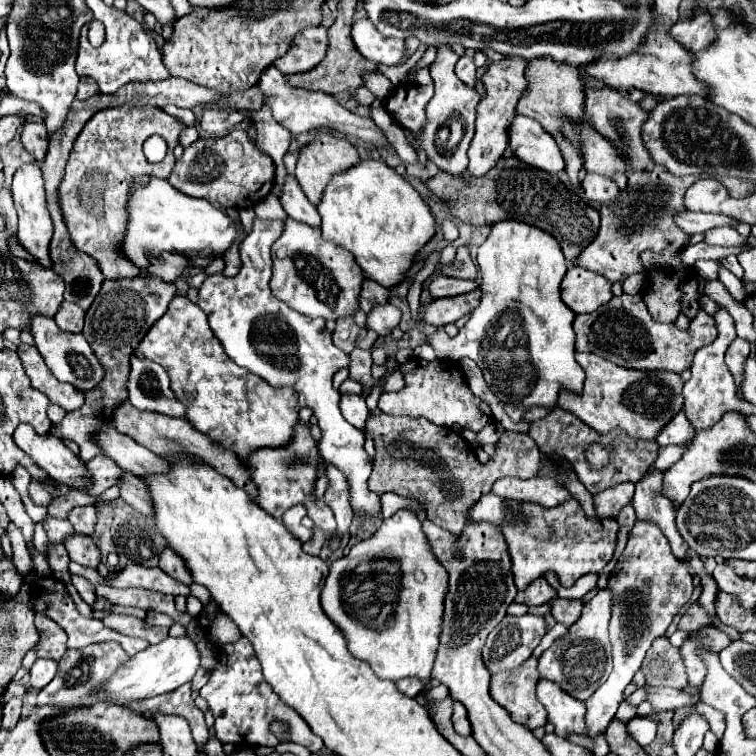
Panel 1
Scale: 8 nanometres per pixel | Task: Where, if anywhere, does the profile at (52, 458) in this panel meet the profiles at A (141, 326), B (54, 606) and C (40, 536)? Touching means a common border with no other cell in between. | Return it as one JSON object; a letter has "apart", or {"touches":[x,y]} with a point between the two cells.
{"A":{"touches":[56,436]},"B":"apart","C":"apart"}

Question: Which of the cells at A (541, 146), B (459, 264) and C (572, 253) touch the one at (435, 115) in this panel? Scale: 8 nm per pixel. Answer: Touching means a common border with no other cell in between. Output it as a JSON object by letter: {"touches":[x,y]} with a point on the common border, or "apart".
{"A":"apart","B":"apart","C":{"touches":[454,173]}}

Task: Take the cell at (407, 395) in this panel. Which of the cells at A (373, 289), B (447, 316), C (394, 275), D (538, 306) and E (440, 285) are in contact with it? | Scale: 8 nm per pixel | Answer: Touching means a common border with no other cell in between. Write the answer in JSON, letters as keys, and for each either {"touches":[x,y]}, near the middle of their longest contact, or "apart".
{"A":"apart","B":"apart","C":"apart","D":{"touches":[446,358]},"E":"apart"}

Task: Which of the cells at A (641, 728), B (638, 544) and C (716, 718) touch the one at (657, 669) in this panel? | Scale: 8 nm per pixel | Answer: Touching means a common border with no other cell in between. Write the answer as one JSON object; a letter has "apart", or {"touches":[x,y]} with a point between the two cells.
{"A":"apart","B":{"touches":[653,642]},"C":"apart"}

